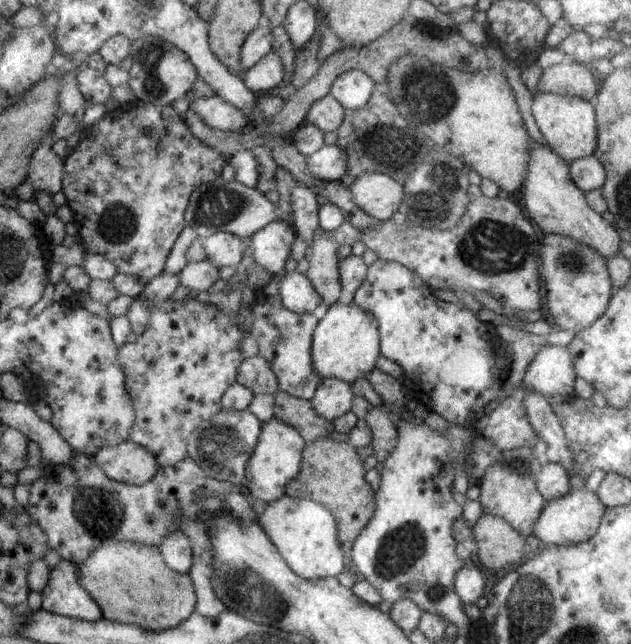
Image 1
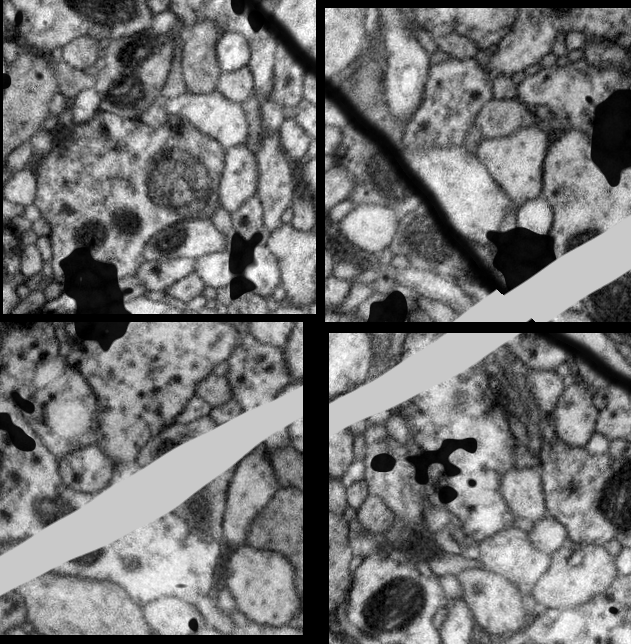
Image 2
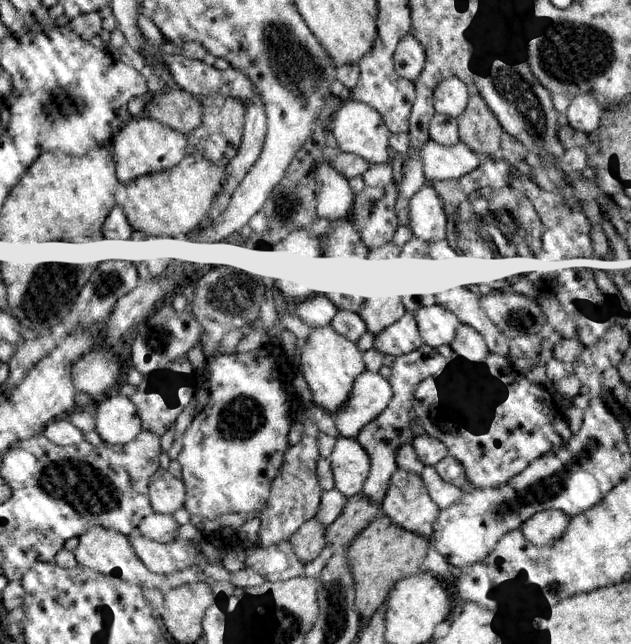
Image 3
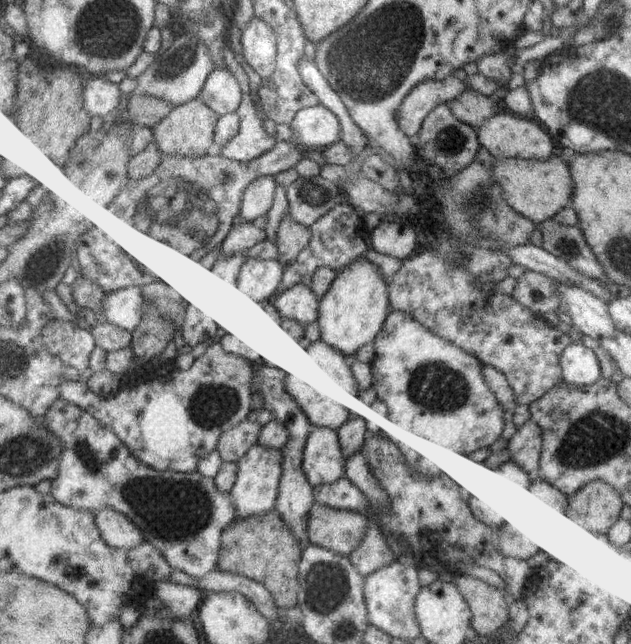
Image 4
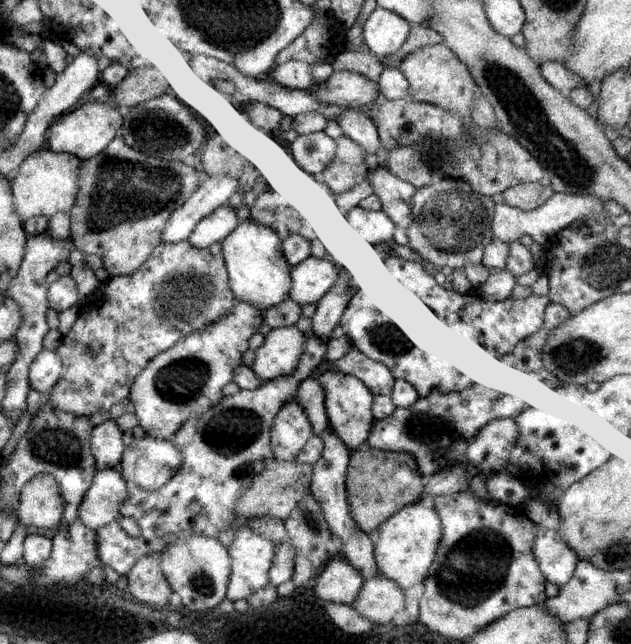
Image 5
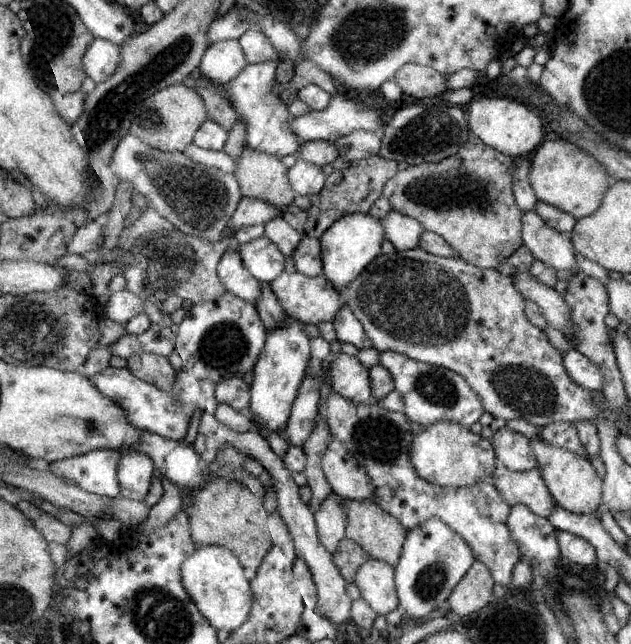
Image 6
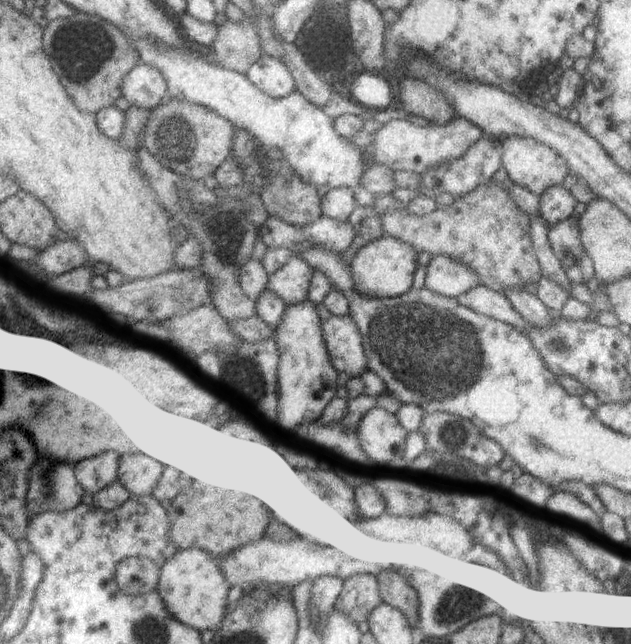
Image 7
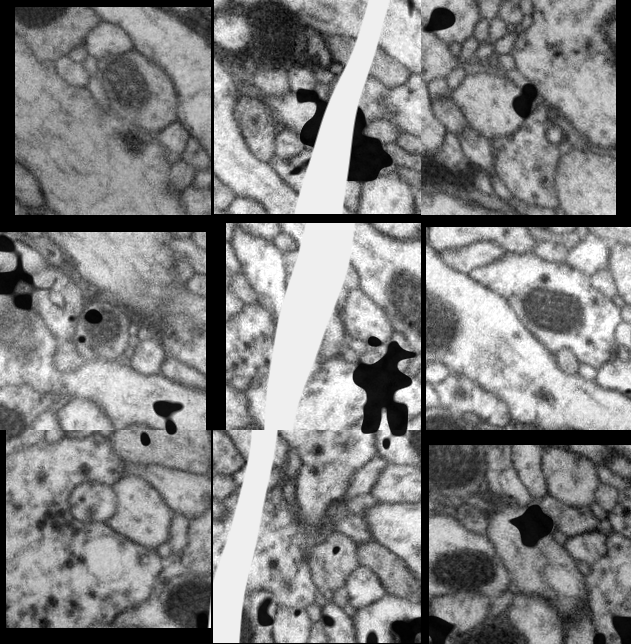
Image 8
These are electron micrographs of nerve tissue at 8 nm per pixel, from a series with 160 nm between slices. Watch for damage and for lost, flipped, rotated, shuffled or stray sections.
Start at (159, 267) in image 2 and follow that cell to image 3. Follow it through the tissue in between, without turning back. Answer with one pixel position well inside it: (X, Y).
(466, 307)

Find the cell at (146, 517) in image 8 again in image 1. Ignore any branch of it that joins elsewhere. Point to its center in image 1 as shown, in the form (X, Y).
(307, 533)

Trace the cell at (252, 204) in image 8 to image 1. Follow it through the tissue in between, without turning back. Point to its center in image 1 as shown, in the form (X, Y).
(226, 251)

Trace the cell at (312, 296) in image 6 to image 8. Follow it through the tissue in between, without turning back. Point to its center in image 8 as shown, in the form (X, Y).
(366, 319)

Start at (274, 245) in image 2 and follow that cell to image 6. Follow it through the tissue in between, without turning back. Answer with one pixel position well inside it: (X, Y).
(261, 176)

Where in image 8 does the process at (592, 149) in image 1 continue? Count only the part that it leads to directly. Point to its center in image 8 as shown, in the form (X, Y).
(493, 106)

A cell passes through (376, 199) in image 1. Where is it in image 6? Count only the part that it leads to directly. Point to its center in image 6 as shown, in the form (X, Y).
(405, 234)

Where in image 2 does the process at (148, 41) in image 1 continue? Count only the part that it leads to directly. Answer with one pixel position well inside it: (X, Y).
(137, 66)

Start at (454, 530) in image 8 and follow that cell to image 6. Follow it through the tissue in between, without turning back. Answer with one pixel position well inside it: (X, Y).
(435, 558)

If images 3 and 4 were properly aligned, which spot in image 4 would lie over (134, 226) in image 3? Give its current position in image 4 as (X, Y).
(540, 212)

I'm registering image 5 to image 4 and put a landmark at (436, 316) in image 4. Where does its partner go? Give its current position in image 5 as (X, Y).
(184, 304)

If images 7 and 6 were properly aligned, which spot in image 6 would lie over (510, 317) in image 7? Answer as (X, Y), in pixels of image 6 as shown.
(491, 269)

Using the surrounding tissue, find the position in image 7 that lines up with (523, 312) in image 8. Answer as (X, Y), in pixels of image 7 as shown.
(532, 350)

